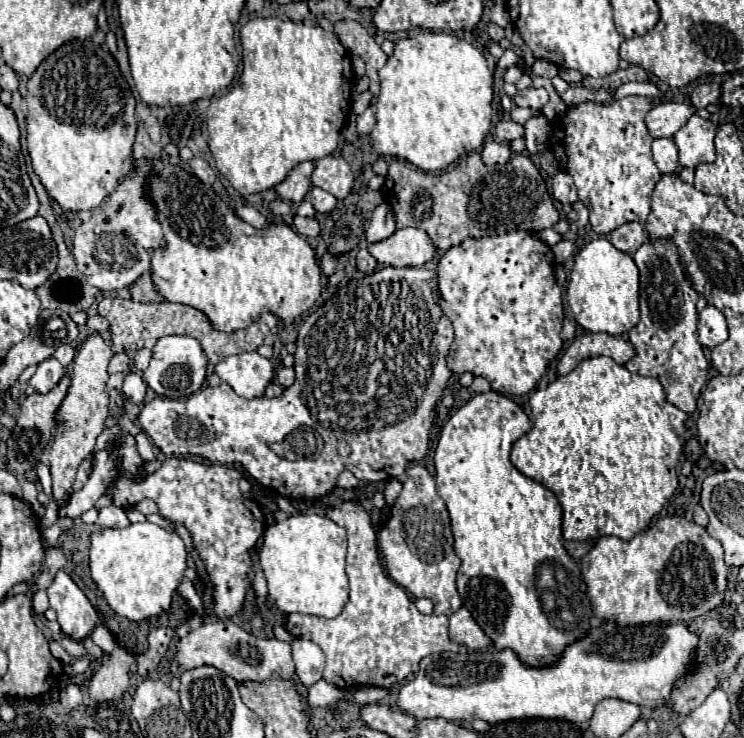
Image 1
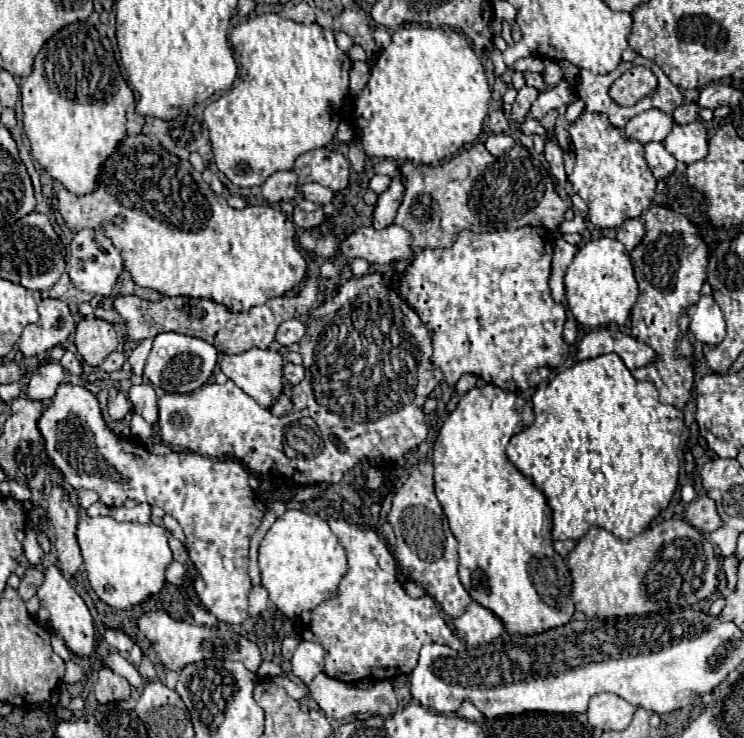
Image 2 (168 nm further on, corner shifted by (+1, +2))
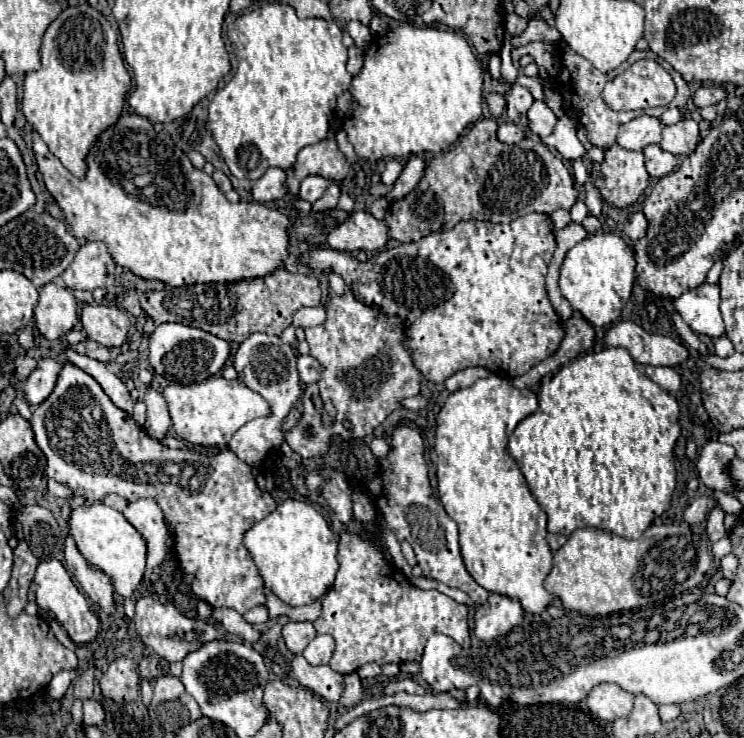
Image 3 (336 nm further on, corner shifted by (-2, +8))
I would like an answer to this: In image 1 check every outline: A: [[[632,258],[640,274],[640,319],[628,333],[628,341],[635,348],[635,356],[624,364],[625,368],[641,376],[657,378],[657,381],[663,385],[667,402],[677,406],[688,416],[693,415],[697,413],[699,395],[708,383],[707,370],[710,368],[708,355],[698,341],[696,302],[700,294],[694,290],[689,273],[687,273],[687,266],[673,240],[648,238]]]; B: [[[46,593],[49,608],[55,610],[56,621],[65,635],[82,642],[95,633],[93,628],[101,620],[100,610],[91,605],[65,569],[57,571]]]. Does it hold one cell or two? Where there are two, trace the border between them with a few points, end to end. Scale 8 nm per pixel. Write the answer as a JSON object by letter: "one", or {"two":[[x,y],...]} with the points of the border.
{"A":"one","B":"one"}

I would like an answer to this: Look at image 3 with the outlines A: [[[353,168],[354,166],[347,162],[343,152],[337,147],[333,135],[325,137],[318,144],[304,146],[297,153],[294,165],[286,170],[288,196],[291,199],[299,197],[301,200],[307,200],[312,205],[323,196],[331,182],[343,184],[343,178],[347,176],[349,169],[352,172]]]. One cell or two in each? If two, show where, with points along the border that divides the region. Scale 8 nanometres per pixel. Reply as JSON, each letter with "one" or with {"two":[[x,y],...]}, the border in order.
{"A":{"two":[[330,182],[325,177],[317,174],[307,176],[299,184],[298,196]]}}

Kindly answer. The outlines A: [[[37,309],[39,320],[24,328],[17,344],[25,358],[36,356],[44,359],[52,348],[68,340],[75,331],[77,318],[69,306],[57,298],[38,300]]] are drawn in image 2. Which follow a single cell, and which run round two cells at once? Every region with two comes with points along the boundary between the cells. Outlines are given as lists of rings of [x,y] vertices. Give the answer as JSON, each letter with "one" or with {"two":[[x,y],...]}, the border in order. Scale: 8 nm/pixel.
{"A":"one"}

